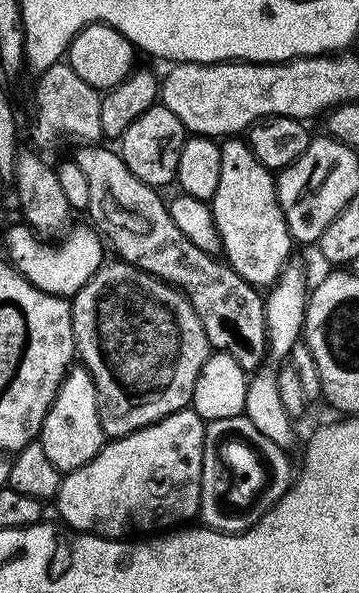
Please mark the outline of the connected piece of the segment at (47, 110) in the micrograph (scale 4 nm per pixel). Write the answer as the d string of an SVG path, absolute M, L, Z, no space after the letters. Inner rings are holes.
M66 61L50 65L38 76L36 107L38 117L32 135L38 143L50 143L60 133L76 135L82 141L98 141L103 138L101 129L101 92L86 83Z

